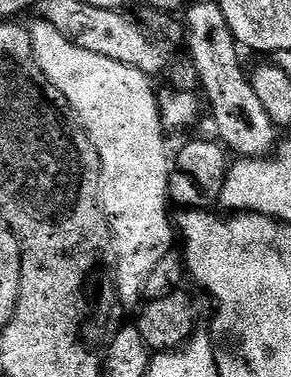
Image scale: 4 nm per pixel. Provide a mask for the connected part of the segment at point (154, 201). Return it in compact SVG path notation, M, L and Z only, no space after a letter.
M35 20L35 23L30 23L29 26L31 32L31 39L33 40L33 56L37 60L37 64L41 68L41 72L45 72L45 76L49 76L49 80L52 84L55 85L57 88L57 92L61 92L61 96L65 96L65 100L69 100L69 104L71 105L71 109L76 118L79 119L82 127L86 130L89 137L91 137L91 143L97 148L97 152L99 153L99 159L101 160L101 168L103 169L103 184L101 187L101 197L103 199L103 211L105 212L105 216L107 217L107 223L111 225L111 236L113 239L113 254L115 250L115 281L114 285L117 287L117 293L122 296L122 298L127 298L127 302L132 302L135 307L140 305L141 299L144 297L146 288L147 288L147 281L149 280L149 276L153 276L153 268L157 268L157 264L161 264L161 260L165 260L165 256L169 253L172 253L173 247L171 246L174 244L176 245L177 242L177 230L176 227L173 225L173 214L171 218L171 214L167 211L167 206L169 207L169 191L171 188L171 171L173 169L173 162L172 159L169 157L167 158L167 138L168 135L165 133L165 127L163 124L163 118L159 115L159 99L157 97L157 90L154 90L151 87L152 79L148 77L148 75L142 74L141 72L137 72L137 68L129 68L125 64L117 64L117 60L109 60L106 56L97 56L93 52L85 52L85 48L77 48L77 44L73 44L69 40L65 40L65 36L61 36L61 32L57 32L57 28L53 28L53 24L51 22L45 22L42 20Z

